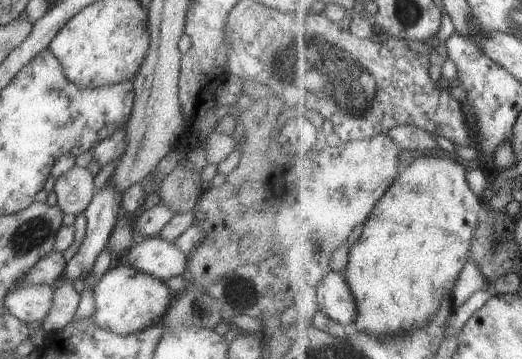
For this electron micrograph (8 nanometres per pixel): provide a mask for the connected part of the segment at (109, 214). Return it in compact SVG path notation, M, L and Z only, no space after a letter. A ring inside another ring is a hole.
M107 182L100 191L96 191L92 200L88 203L88 206L83 210L83 214L86 219L85 235L83 241L79 245L75 255L70 260L65 262L65 267L62 274L62 279L68 281L70 284L73 280L83 279L89 274L96 260L96 256L102 252L104 246L106 246L108 237L112 232L117 212L120 210L121 196L120 194L108 185Z

